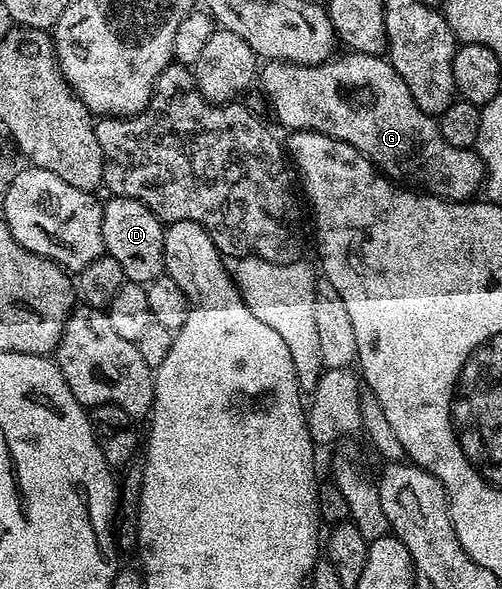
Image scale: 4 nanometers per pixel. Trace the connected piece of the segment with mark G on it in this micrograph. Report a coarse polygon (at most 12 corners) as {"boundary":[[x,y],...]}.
{"boundary":[[384,55],[268,61],[285,130],[359,150],[390,180],[447,200],[485,163],[451,146]]}

